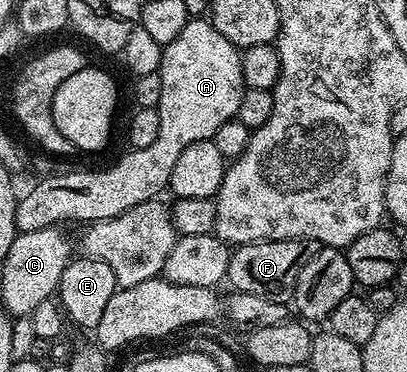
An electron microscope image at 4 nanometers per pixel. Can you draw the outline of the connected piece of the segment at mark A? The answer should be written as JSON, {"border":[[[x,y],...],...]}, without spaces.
{"border":[[[205,18],[191,19],[189,23],[184,25],[184,29],[180,31],[176,41],[165,44],[162,48],[162,65],[158,68],[158,76],[160,77],[160,85],[164,85],[164,93],[160,93],[160,105],[157,107],[160,113],[160,134],[156,137],[156,141],[152,141],[152,145],[148,145],[148,149],[143,151],[127,150],[127,155],[122,155],[115,161],[111,167],[106,167],[103,171],[70,171],[67,175],[50,175],[47,179],[42,179],[26,196],[21,196],[16,205],[16,228],[18,231],[35,231],[36,229],[48,229],[59,225],[66,225],[66,222],[82,223],[81,225],[89,225],[98,223],[101,219],[111,219],[120,213],[124,213],[128,209],[132,209],[141,203],[148,203],[159,198],[161,191],[165,192],[170,185],[172,177],[172,169],[176,165],[177,158],[180,153],[184,153],[184,149],[188,149],[188,145],[192,145],[196,141],[204,141],[205,139],[213,139],[216,129],[220,129],[220,125],[224,125],[229,119],[237,116],[240,109],[240,101],[242,100],[242,92],[244,84],[242,82],[242,57],[239,48],[232,45],[232,41],[228,41],[228,37],[220,37],[220,33]]]}

